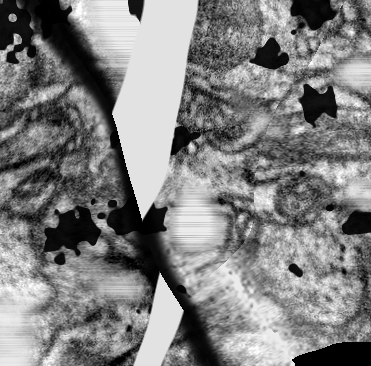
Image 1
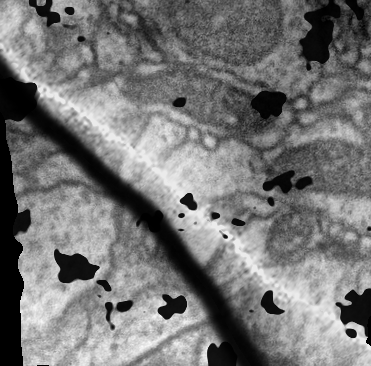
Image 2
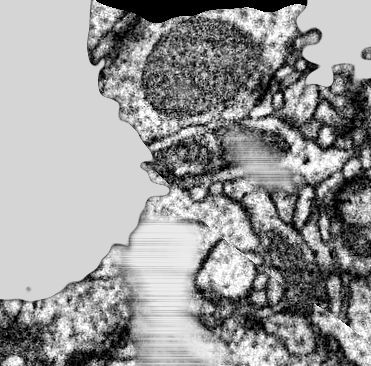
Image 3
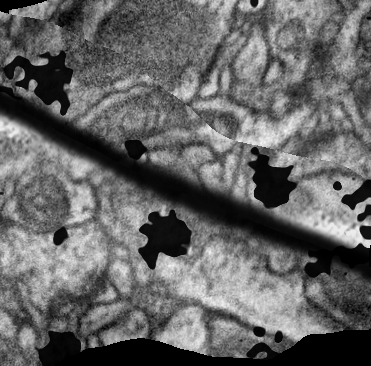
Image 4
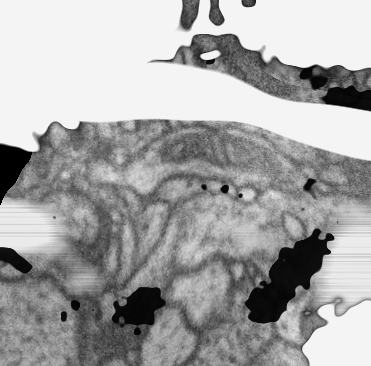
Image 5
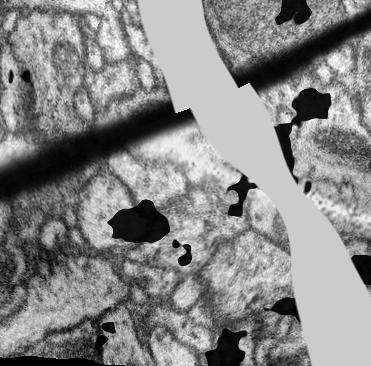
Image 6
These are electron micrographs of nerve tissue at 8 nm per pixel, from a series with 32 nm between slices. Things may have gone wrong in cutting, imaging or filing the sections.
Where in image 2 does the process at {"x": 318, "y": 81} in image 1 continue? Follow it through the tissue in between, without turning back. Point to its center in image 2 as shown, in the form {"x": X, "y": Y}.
{"x": 311, "y": 116}

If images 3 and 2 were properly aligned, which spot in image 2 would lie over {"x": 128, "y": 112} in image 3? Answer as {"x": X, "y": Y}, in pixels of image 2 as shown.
{"x": 290, "y": 58}

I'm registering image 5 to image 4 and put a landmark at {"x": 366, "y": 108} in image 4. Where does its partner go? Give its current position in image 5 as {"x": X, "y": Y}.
{"x": 39, "y": 171}

